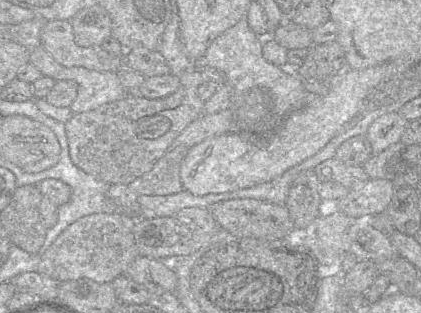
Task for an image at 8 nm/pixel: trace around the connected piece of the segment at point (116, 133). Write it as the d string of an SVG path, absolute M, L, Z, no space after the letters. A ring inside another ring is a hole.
M181 86L174 93L157 99L127 95L121 100L106 103L96 109L73 114L64 123L72 162L84 172L108 184L128 185L149 172L173 140L203 114L205 102L199 98L196 89Z

